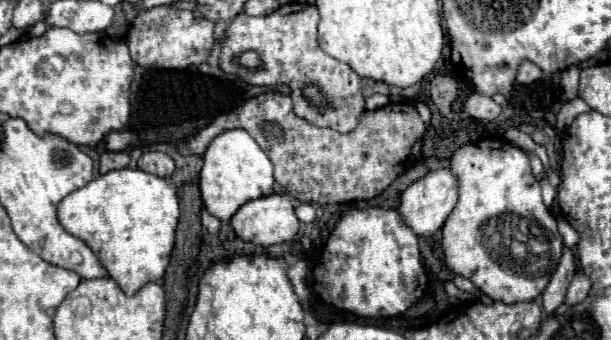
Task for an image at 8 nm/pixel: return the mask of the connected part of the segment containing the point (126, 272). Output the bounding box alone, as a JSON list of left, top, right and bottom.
[58,168,178,296]

